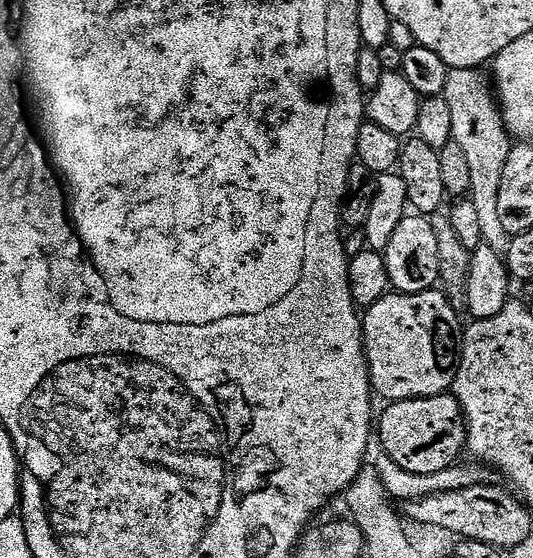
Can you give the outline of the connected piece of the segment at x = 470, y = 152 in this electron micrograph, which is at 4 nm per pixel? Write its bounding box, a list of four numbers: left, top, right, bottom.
[444,67,512,253]

